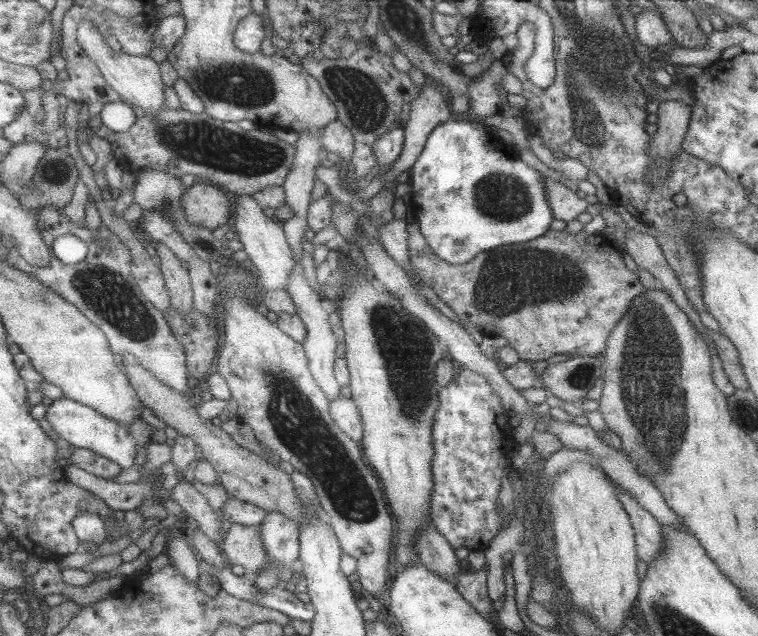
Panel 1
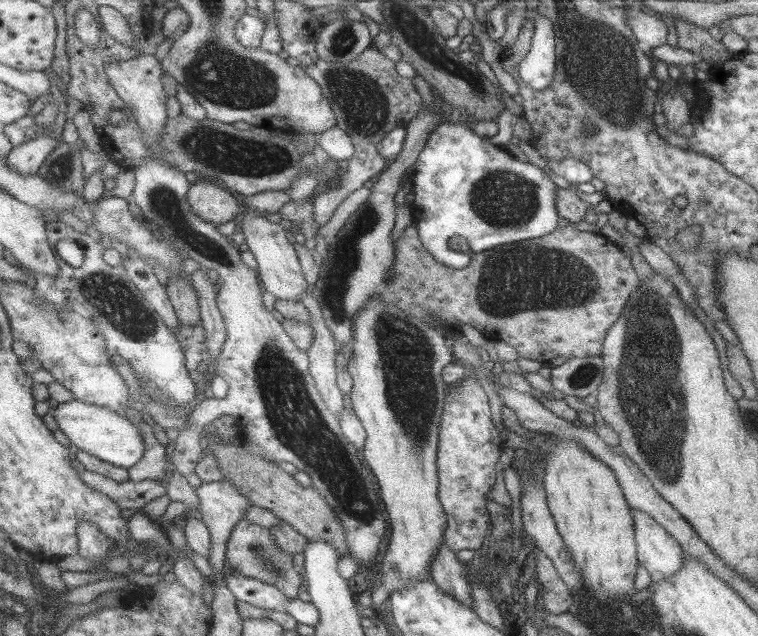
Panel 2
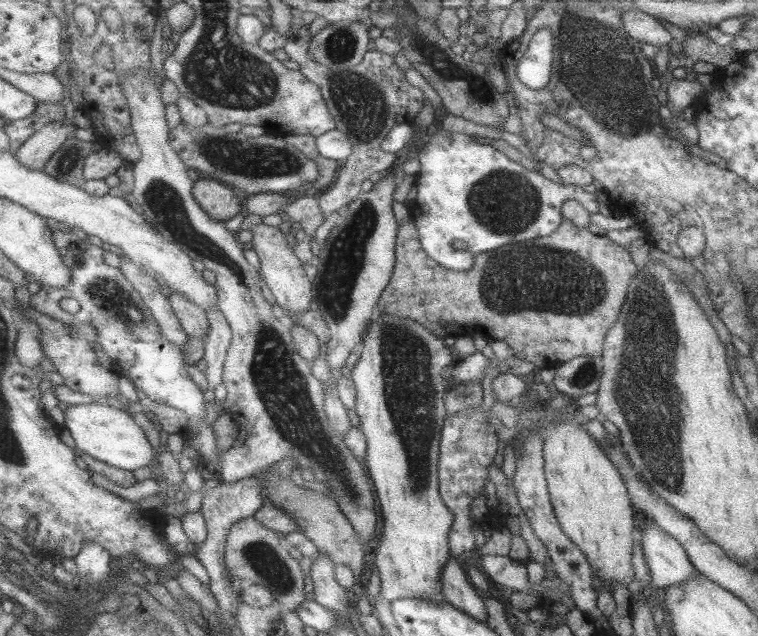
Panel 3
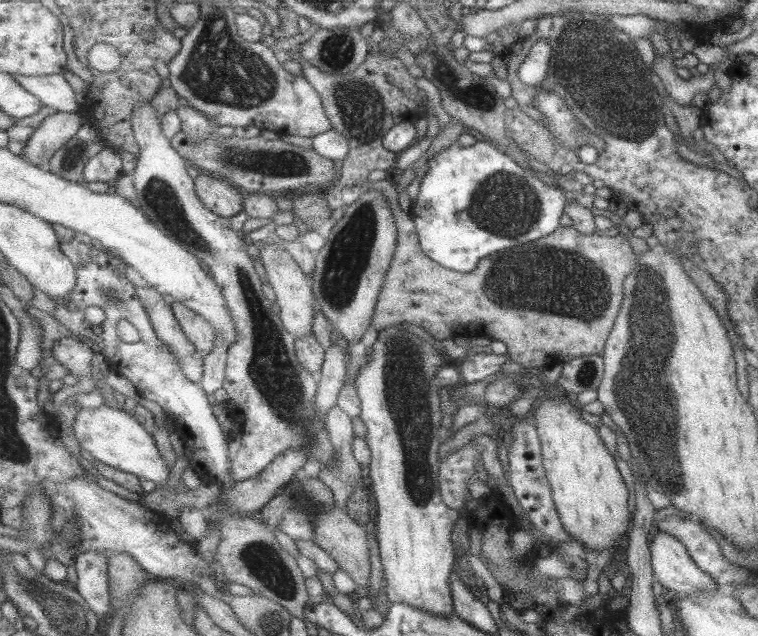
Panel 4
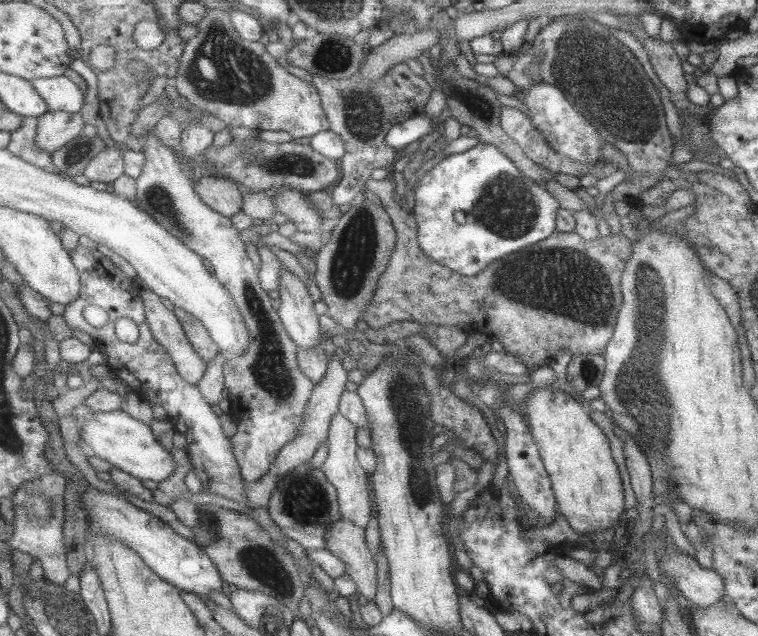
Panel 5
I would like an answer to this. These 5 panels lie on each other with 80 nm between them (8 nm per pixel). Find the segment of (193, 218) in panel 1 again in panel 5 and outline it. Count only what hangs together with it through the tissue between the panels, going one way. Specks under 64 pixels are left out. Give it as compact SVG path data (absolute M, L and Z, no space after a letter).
M211 174L203 176L195 186L205 204L216 212L231 217L243 211L245 194L233 180Z

